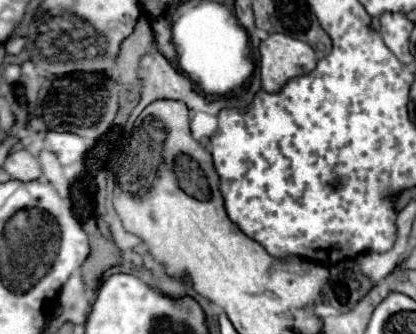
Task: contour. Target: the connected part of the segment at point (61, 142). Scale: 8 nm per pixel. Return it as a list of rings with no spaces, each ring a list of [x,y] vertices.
[[[47,132],[45,148],[53,152],[61,164],[73,164],[81,160],[87,152],[87,144],[81,136],[69,132]]]

